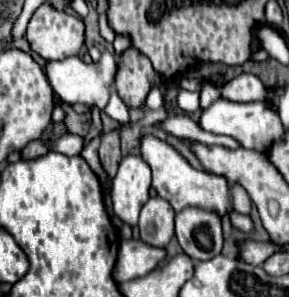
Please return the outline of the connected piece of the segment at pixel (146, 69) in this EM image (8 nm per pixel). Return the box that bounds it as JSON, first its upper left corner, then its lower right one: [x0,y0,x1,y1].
[115,48,161,108]

